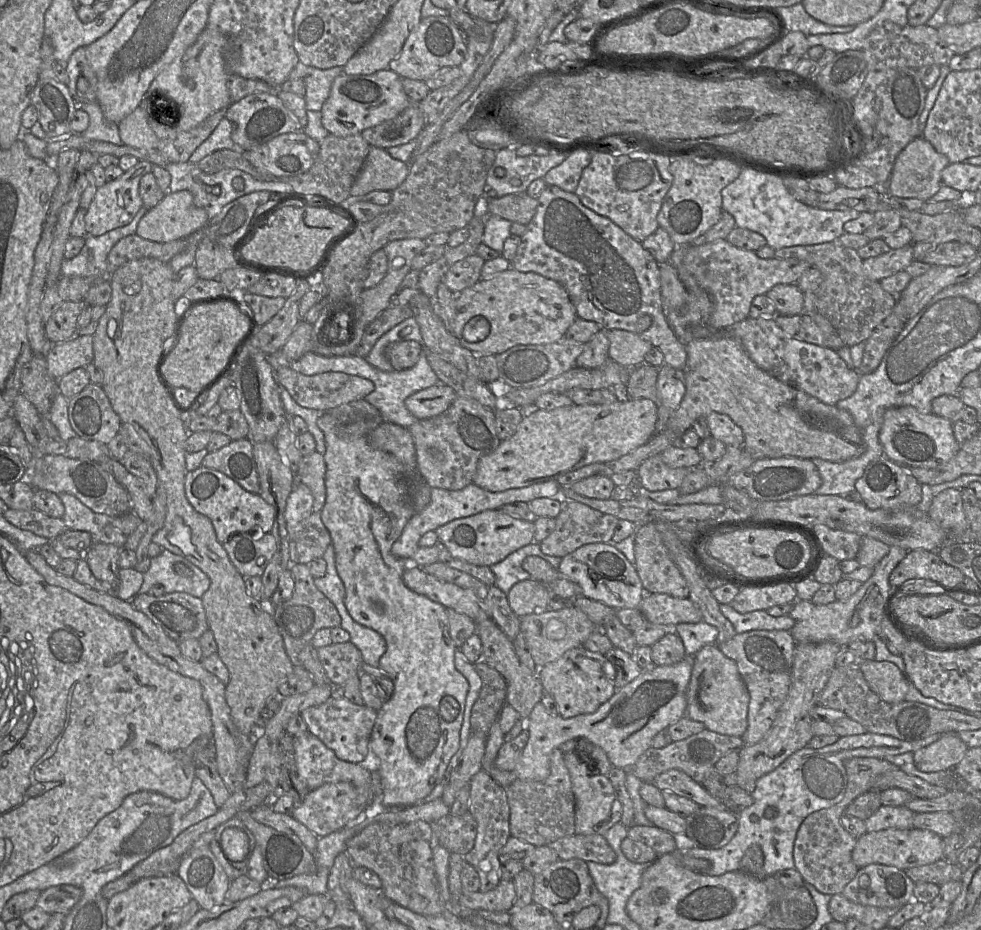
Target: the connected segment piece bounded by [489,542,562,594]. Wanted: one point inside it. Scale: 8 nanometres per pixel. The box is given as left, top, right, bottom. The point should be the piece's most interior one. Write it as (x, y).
(509, 571)

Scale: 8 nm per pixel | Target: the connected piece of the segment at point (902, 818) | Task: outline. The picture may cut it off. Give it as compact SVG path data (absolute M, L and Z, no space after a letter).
M882 805L864 822L867 832L886 829L911 829L914 827L914 816L915 812L905 806Z

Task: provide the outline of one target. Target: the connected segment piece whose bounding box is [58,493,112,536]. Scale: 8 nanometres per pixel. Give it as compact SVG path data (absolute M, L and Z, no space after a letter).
M68 493L58 496L65 508L62 519L68 530L86 531L95 536L111 523L112 517L94 512L75 496Z

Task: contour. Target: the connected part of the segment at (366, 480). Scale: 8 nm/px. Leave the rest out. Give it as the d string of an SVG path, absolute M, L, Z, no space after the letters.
M324 412L317 419L317 426L324 434L326 446L323 455L326 499L320 515L330 534L337 573L345 587L344 603L354 621L384 637L387 647L378 668L394 683L392 695L377 712L370 737L370 751L380 760L381 804L386 808L408 807L431 793L459 748L469 683L454 665L457 648L449 633L446 608L409 589L402 579L406 562L391 553L393 543L415 513L407 491L404 467L391 454L369 444L370 421L357 420L342 426Z

